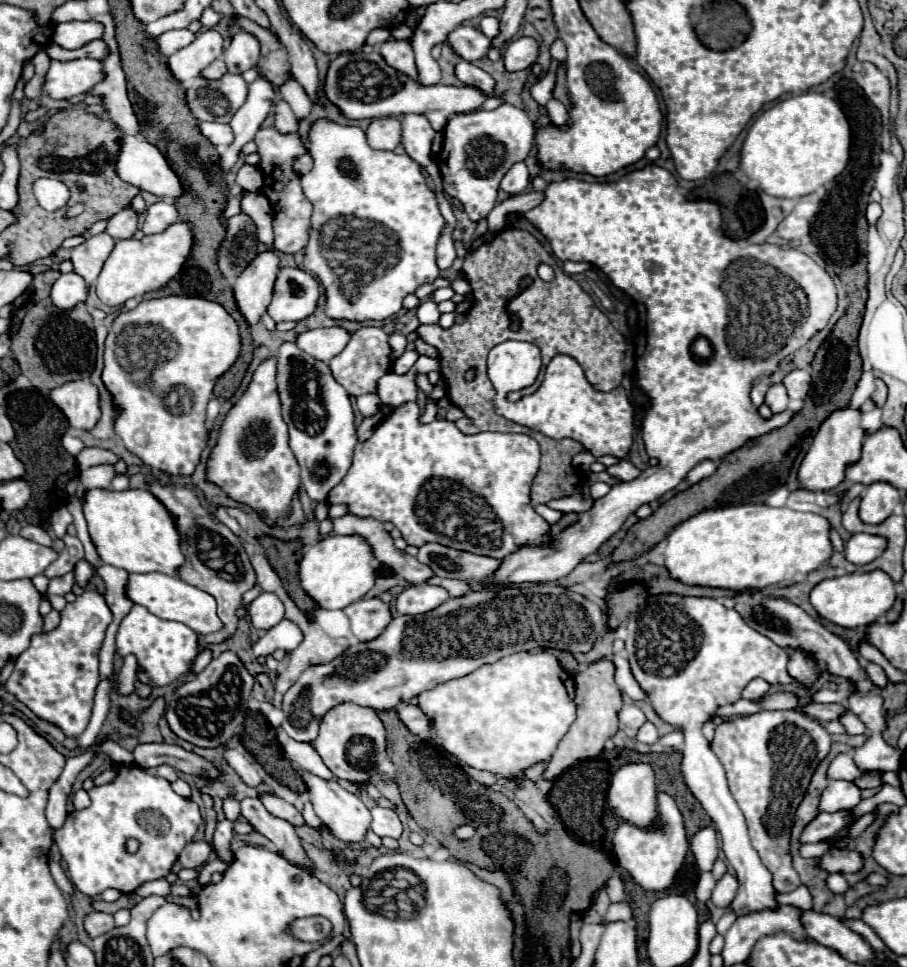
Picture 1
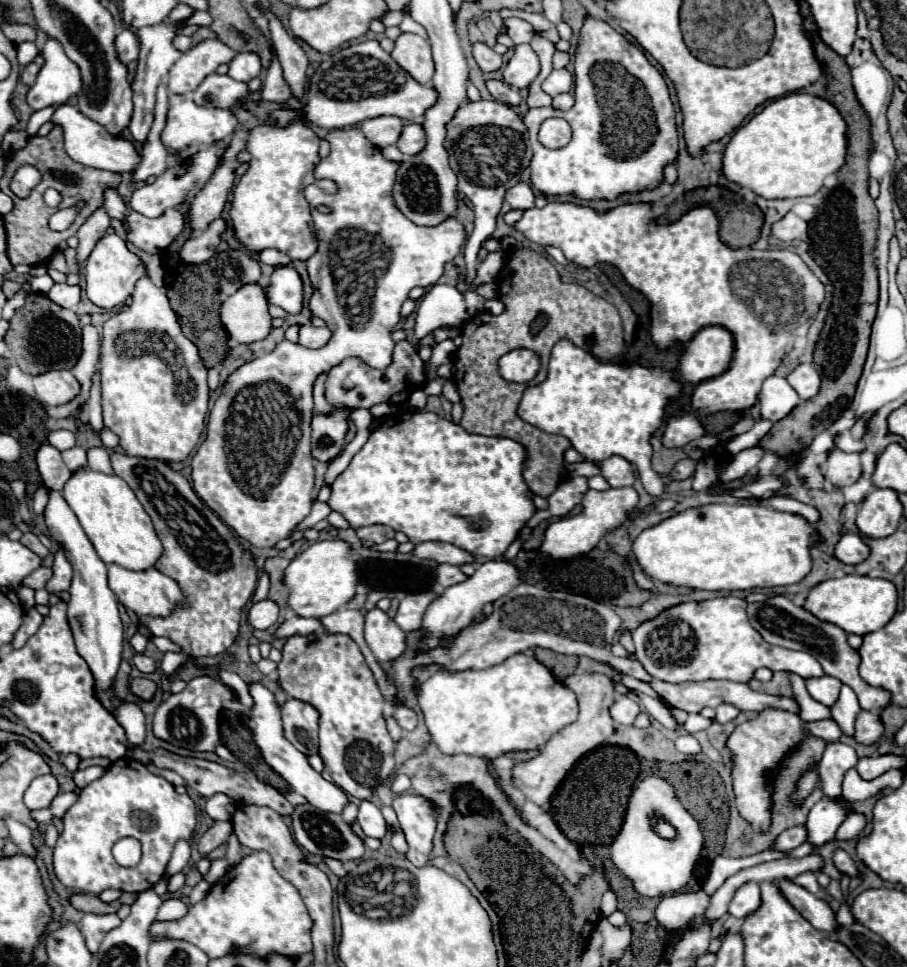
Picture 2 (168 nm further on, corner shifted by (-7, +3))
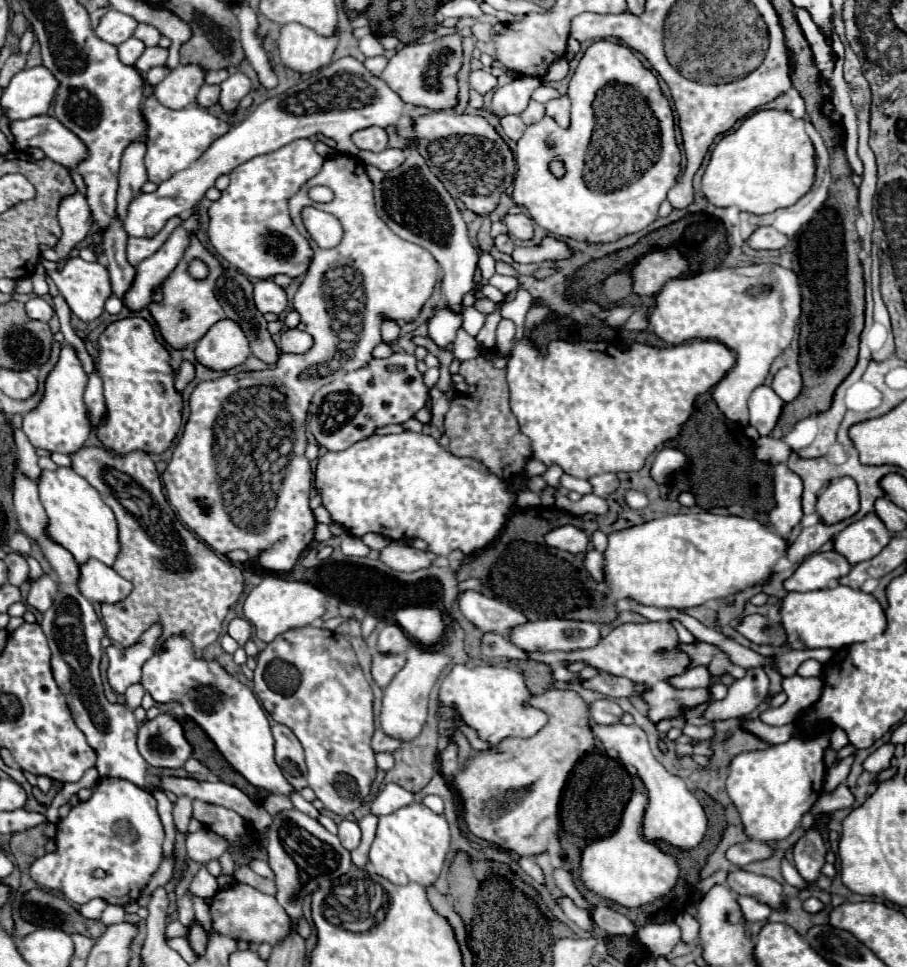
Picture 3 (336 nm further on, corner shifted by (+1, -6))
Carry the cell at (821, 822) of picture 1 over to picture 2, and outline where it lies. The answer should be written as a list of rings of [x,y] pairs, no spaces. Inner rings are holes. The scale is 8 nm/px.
[[[801,824],[801,826],[789,828],[781,834],[775,844],[775,850],[793,850],[793,848],[801,846],[805,840],[807,840],[807,828],[805,828],[805,824]]]

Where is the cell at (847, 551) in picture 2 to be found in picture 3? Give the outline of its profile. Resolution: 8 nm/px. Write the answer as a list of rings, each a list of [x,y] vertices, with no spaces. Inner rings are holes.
[[[835,551],[815,553],[807,557],[797,571],[783,581],[785,591],[815,591],[827,589],[837,583],[839,577],[849,573],[849,563]]]

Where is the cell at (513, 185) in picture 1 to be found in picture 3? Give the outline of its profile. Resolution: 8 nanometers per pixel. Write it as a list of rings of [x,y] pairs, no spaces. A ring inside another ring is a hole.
[[[507,215],[505,225],[509,233],[521,241],[531,241],[533,239],[533,227],[529,227],[529,217],[527,215]]]

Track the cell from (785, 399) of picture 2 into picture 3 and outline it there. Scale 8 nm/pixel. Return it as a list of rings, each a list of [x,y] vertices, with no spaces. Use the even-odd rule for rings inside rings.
[[[757,387],[749,397],[749,423],[759,431],[759,435],[771,435],[783,405],[785,403],[779,399],[779,395],[775,395],[775,391],[771,391],[771,387]]]

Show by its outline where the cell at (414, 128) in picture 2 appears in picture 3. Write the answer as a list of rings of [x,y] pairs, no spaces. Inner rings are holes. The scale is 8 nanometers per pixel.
[[[385,149],[381,153],[371,153],[371,151],[359,151],[357,159],[363,161],[365,165],[373,165],[381,171],[393,171],[405,161],[405,153],[401,149]]]

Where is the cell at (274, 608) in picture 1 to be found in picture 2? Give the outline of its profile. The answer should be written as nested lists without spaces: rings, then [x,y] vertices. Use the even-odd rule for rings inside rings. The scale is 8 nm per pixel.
[[[269,598],[255,602],[249,610],[249,616],[247,616],[249,624],[255,630],[265,630],[265,628],[273,626],[277,622],[277,618],[279,618],[279,606],[277,606],[277,602],[273,602]]]

